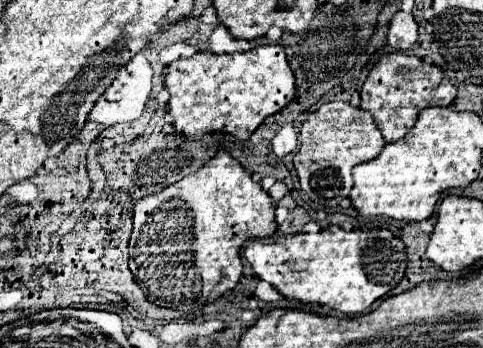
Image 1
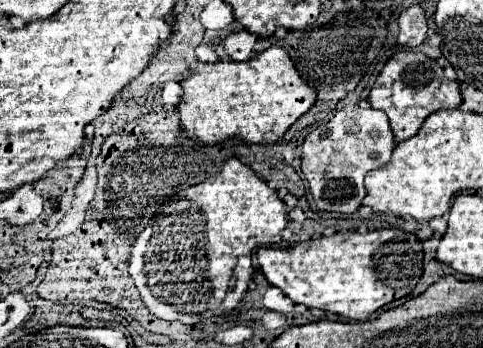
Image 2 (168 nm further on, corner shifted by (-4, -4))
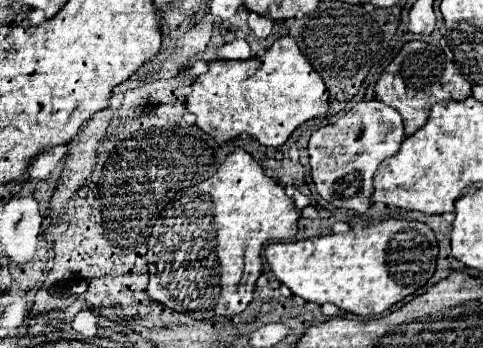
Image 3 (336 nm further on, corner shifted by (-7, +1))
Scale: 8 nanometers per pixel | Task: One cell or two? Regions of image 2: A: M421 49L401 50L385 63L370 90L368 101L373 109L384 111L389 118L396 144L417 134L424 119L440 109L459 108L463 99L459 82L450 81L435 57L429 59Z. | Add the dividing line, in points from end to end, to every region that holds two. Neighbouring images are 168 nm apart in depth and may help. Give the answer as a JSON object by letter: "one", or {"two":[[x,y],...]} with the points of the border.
{"A":"one"}

